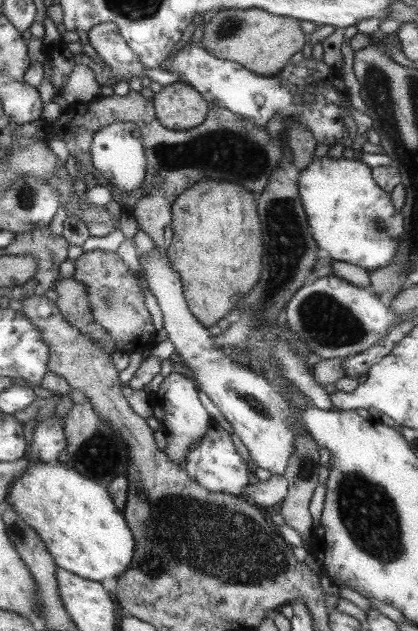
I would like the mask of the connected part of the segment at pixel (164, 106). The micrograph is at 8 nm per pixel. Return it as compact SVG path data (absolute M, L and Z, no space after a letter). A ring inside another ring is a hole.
M171 83L153 94L155 118L167 130L187 130L206 121L211 106L197 91L184 83Z

